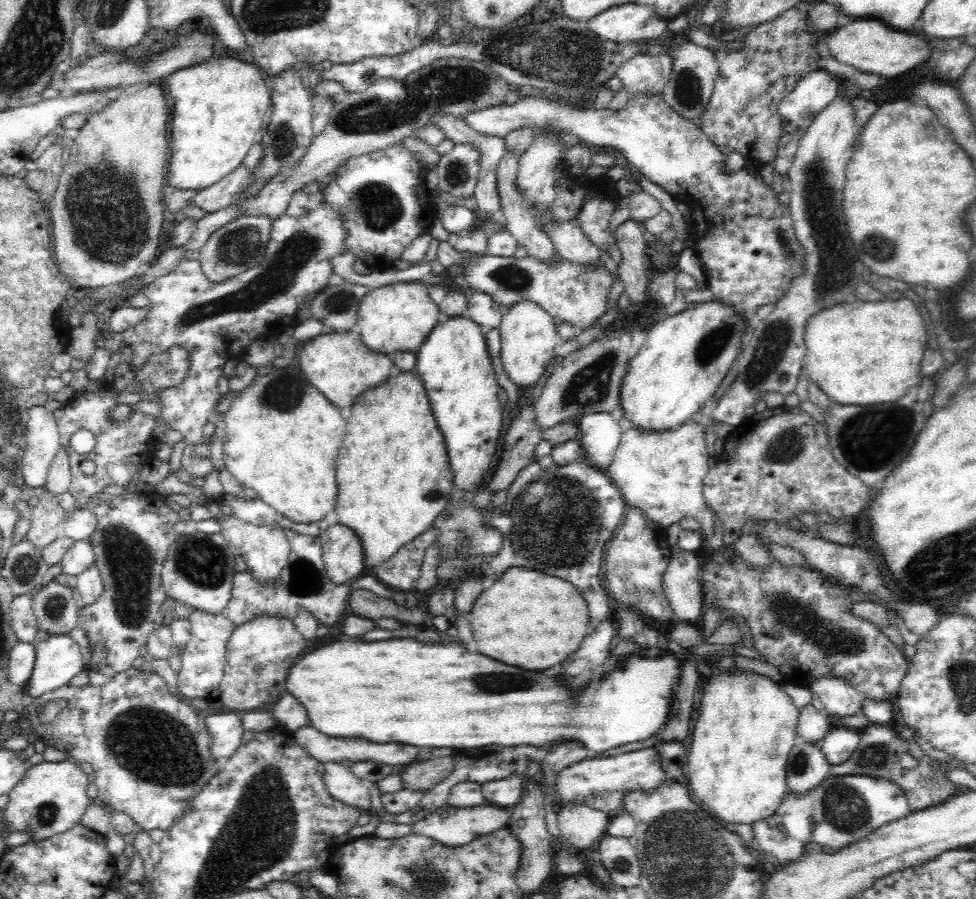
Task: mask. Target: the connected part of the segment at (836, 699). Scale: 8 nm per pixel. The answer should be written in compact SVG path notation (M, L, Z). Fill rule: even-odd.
M823 676L810 681L807 688L816 694L825 706L828 717L852 716L860 712L864 698L844 678Z

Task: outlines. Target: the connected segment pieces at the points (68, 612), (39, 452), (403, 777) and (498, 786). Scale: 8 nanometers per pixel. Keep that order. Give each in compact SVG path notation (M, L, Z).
M49 578L31 600L39 628L52 635L68 634L77 628L80 603L74 599L73 583L60 584L55 578Z
M44 405L32 407L29 411L28 428L24 437L26 447L22 454L22 476L26 485L39 490L46 483L52 460L56 458L61 446L60 431L53 412L49 412Z
M431 756L405 765L405 770L399 777L404 789L425 793L440 784L453 768L454 761L449 756Z
M512 774L508 778L481 785L487 804L503 808L514 806L522 798L526 776L527 774Z

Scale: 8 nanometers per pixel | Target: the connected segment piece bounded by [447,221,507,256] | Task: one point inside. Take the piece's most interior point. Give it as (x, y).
(474, 241)

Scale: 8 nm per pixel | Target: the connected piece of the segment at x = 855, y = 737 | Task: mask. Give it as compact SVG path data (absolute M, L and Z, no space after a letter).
M835 727L828 731L820 741L820 749L824 751L826 759L831 765L846 762L860 744L861 732L857 729L846 730Z

